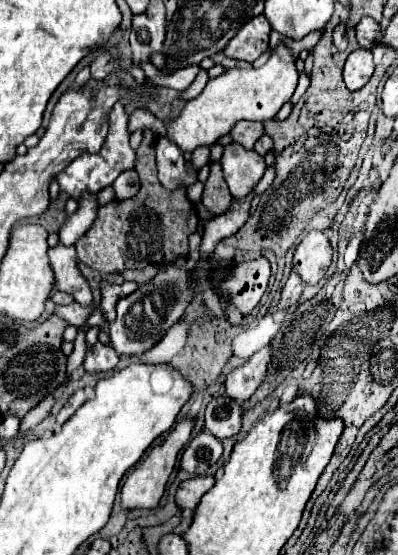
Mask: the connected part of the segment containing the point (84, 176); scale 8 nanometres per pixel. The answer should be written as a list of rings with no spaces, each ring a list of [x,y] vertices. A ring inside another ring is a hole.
[[[118,101],[116,107],[110,109],[110,115],[108,115],[108,135],[106,135],[106,141],[100,149],[100,153],[82,153],[80,157],[76,157],[72,163],[66,165],[66,169],[60,171],[60,177],[58,177],[58,183],[60,189],[80,201],[84,197],[84,193],[92,193],[96,195],[100,189],[112,185],[112,181],[126,169],[134,169],[136,165],[136,151],[130,147],[130,129],[128,129],[128,113],[124,109],[124,105]]]

